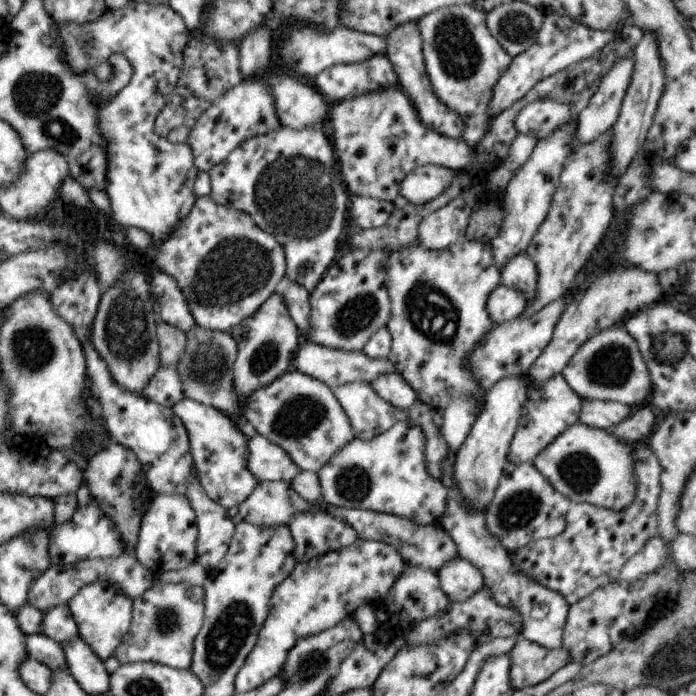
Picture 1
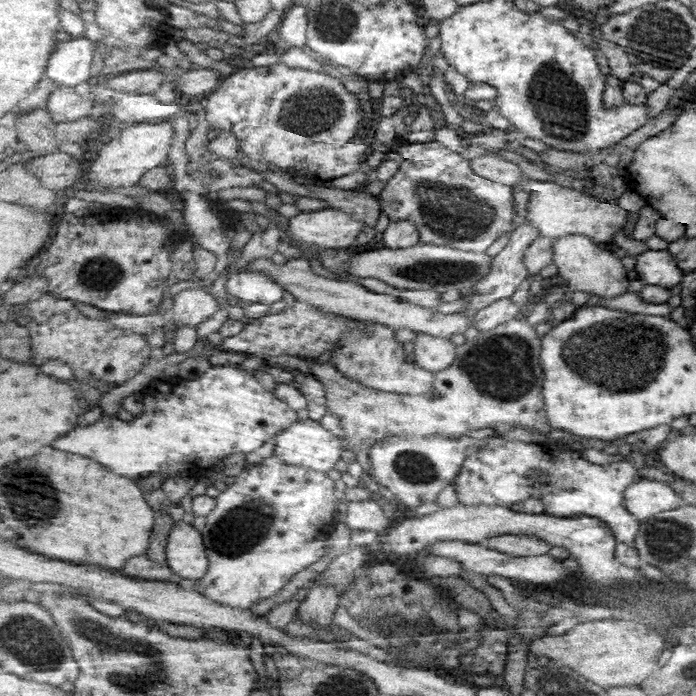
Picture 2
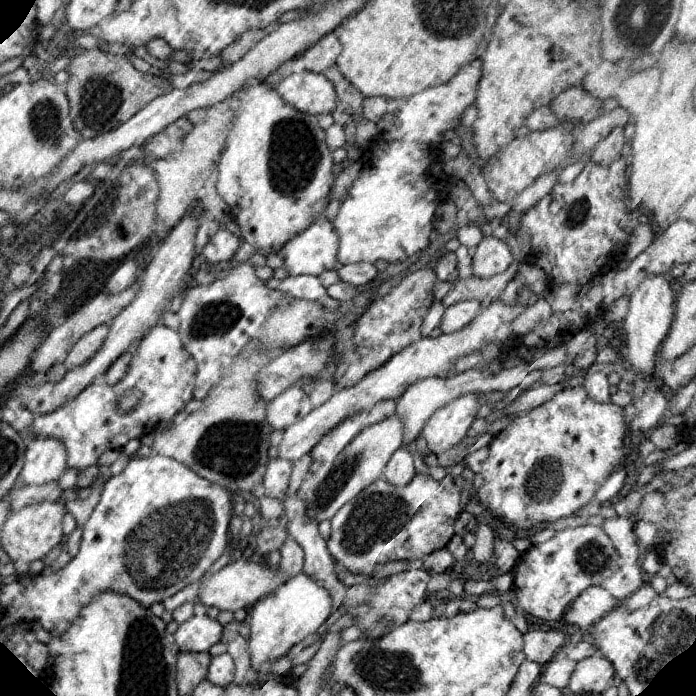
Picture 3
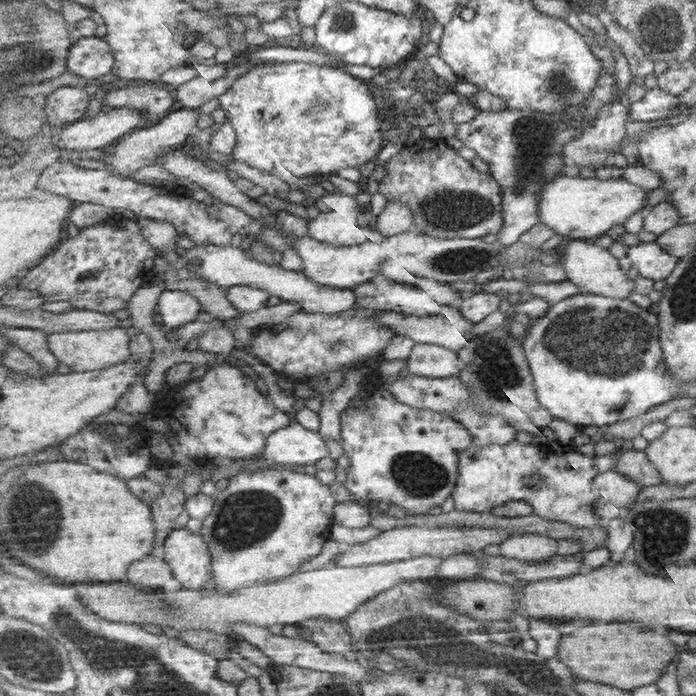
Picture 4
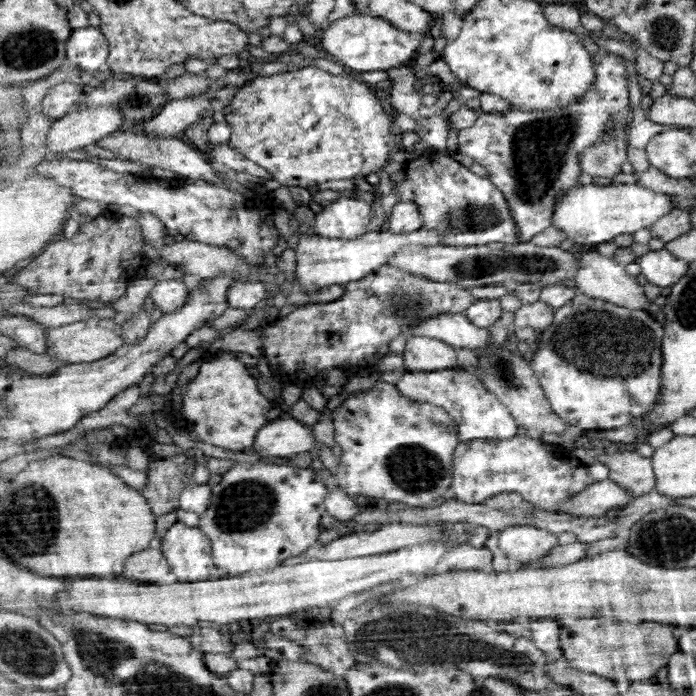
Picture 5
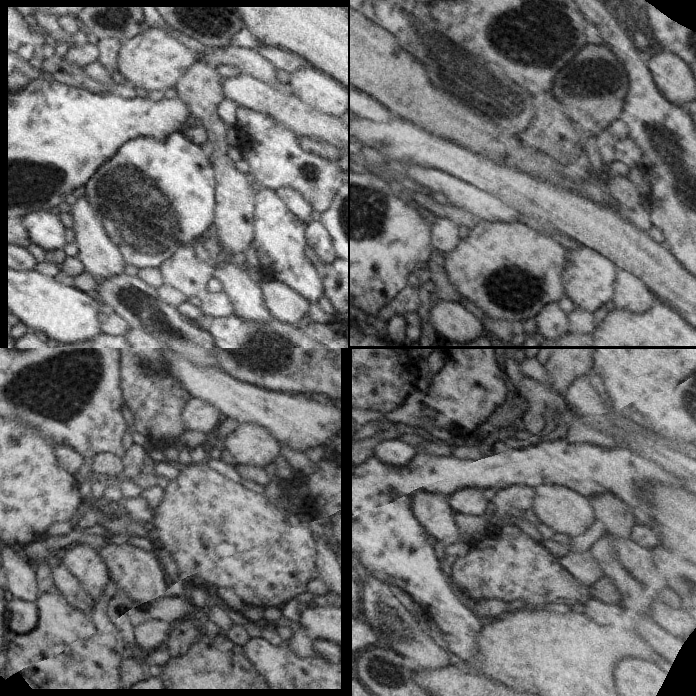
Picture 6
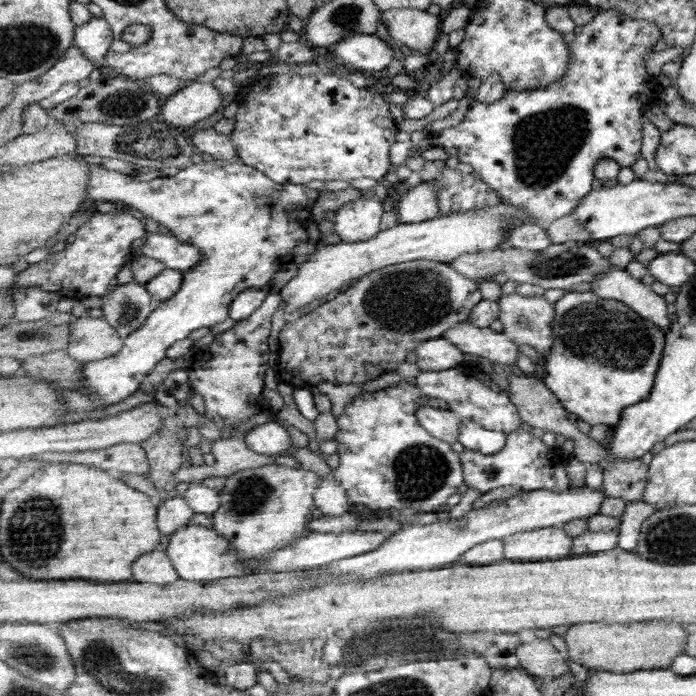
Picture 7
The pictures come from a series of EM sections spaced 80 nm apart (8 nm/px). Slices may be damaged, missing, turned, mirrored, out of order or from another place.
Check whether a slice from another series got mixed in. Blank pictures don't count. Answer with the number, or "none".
1

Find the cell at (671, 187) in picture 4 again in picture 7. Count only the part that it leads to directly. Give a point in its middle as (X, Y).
(685, 150)

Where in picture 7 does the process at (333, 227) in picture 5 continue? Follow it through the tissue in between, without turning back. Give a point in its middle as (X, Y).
(361, 221)

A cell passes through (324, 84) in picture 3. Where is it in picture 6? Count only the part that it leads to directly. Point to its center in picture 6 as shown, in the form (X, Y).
(587, 277)

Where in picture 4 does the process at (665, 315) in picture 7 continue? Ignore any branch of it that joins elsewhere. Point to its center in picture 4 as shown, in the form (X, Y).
(592, 268)

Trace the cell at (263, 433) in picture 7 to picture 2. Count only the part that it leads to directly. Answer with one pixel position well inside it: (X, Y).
(308, 444)

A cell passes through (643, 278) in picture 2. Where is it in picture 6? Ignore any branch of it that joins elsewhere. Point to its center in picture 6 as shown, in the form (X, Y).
(47, 230)

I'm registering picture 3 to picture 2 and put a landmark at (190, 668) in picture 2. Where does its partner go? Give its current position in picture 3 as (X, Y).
(222, 15)

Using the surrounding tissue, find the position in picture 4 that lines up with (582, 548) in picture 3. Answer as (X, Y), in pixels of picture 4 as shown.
(340, 33)

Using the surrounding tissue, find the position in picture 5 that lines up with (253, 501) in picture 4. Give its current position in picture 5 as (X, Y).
(247, 494)

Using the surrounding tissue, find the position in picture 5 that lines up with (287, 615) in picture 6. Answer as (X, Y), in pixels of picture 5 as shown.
(229, 88)

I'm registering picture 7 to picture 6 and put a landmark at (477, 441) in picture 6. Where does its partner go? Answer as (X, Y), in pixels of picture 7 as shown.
(188, 357)

